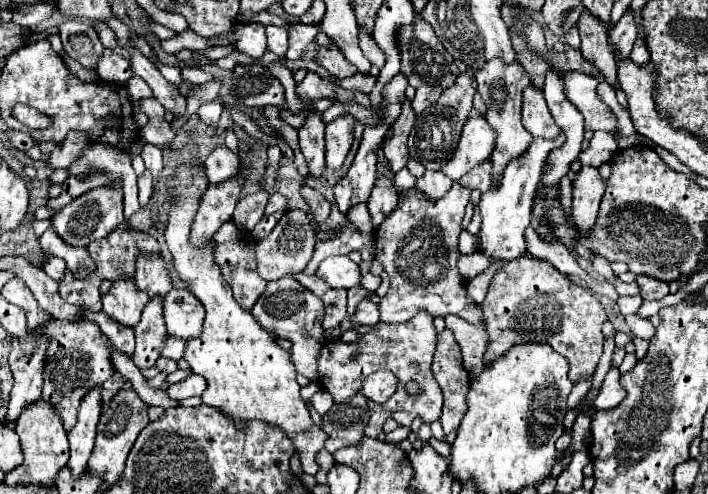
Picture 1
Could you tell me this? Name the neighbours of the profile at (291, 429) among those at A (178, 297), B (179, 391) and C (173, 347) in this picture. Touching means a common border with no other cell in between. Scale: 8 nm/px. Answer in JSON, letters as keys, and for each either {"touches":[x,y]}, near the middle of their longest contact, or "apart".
{"A":{"touches":[202,307]},"B":{"touches":[205,380]},"C":{"touches":[184,348]}}

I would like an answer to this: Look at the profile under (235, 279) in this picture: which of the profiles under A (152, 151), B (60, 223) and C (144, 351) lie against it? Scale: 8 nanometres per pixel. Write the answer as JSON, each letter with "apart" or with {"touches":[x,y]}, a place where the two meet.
{"A":"apart","B":"apart","C":"apart"}

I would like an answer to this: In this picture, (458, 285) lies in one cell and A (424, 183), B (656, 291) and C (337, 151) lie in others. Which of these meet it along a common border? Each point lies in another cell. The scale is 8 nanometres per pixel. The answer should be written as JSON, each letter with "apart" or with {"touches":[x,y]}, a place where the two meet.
{"A":{"touches":[429,197]},"B":"apart","C":"apart"}

